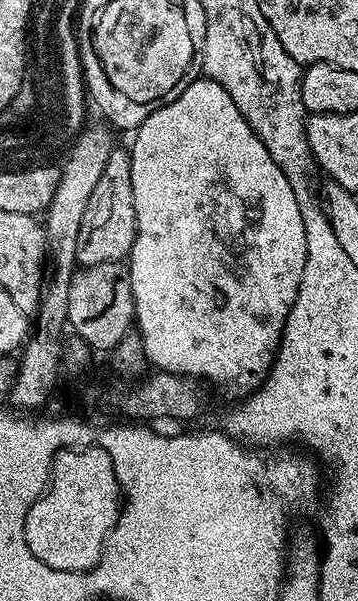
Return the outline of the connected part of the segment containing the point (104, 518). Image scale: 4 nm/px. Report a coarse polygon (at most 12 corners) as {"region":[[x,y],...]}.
{"region":[[59,450],[22,518],[50,569],[86,573],[121,512],[109,455]]}

